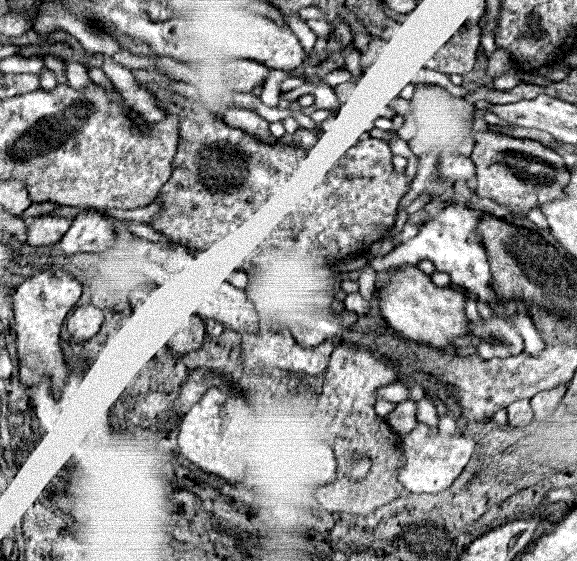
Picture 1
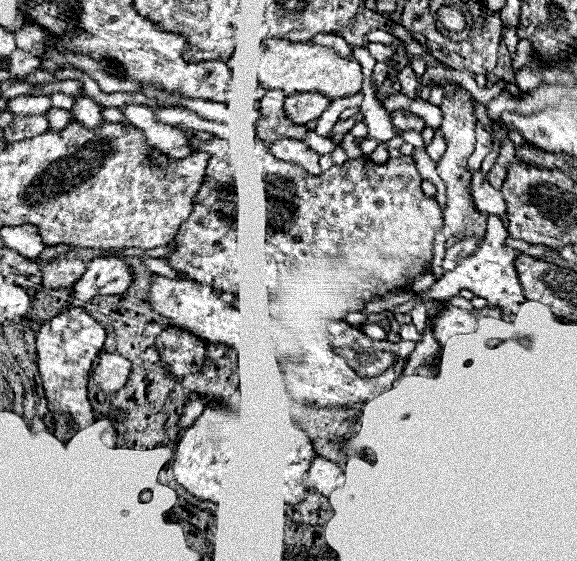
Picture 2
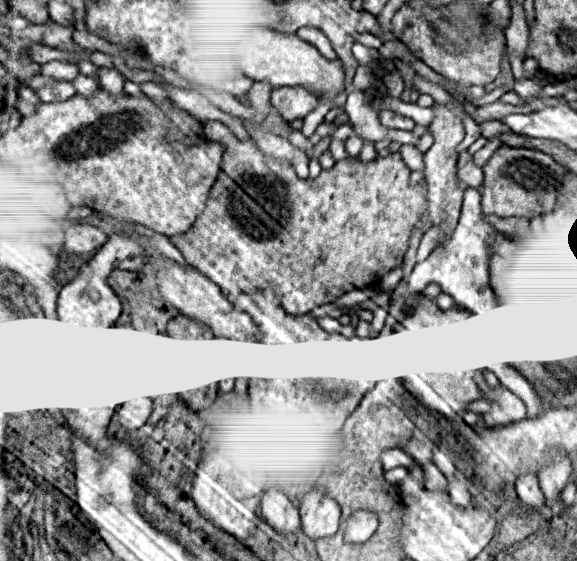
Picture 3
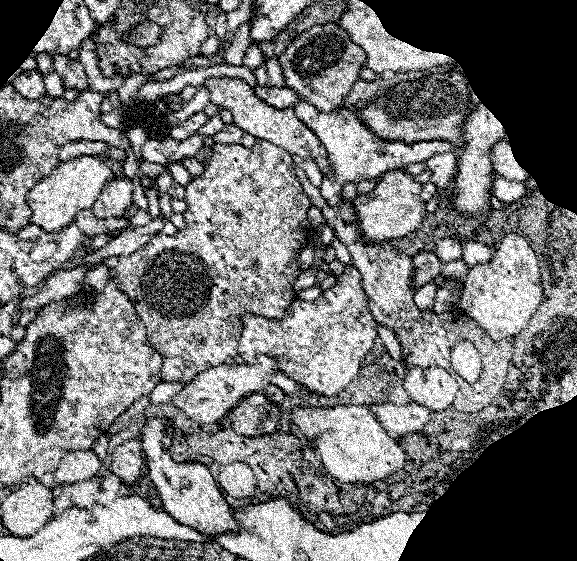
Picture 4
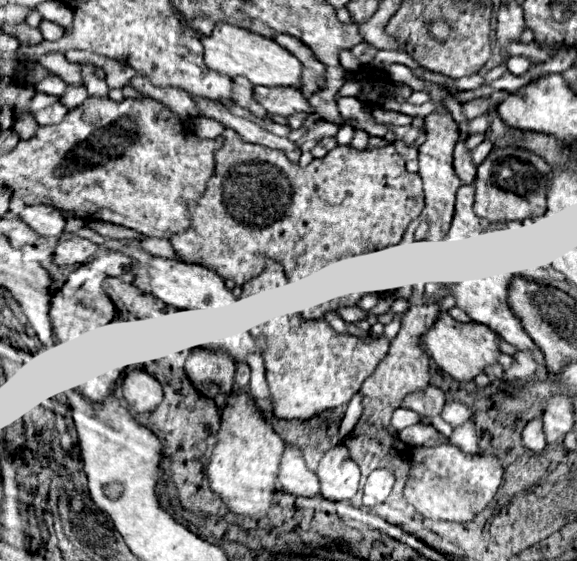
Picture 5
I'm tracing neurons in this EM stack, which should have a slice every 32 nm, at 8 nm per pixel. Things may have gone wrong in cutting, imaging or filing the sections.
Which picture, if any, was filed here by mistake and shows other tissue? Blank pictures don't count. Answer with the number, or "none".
none

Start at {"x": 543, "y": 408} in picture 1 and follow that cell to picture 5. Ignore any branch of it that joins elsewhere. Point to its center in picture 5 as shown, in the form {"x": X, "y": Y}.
{"x": 558, "y": 414}

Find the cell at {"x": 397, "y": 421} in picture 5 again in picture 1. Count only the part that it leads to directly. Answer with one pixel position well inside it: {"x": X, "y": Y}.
{"x": 399, "y": 392}

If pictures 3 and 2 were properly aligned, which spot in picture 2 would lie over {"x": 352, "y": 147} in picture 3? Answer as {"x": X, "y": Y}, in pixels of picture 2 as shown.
{"x": 365, "y": 144}

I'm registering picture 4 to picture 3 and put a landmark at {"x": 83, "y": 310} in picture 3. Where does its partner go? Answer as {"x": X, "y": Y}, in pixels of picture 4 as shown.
{"x": 192, "y": 502}

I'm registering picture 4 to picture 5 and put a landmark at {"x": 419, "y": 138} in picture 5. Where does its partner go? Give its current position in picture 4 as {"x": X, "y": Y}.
{"x": 225, "y": 116}

